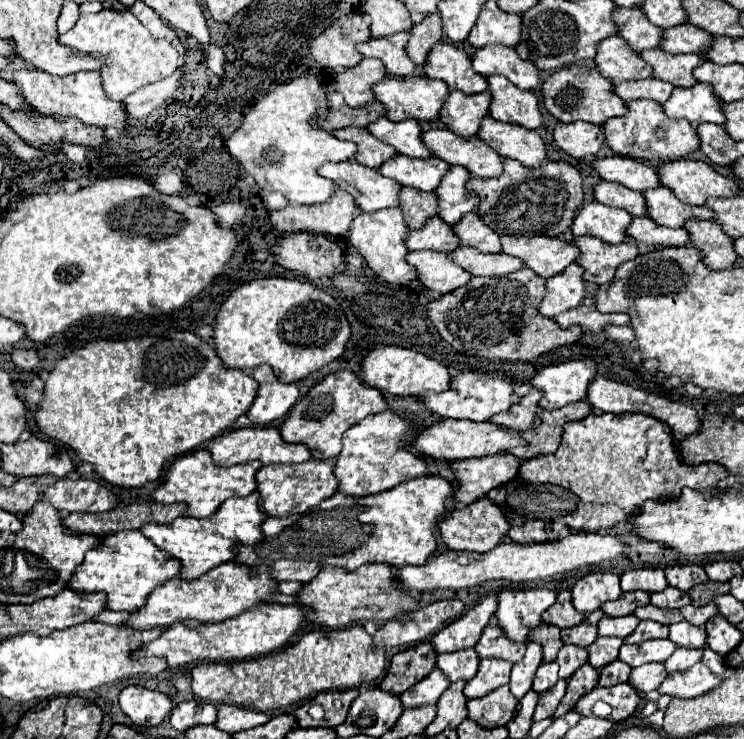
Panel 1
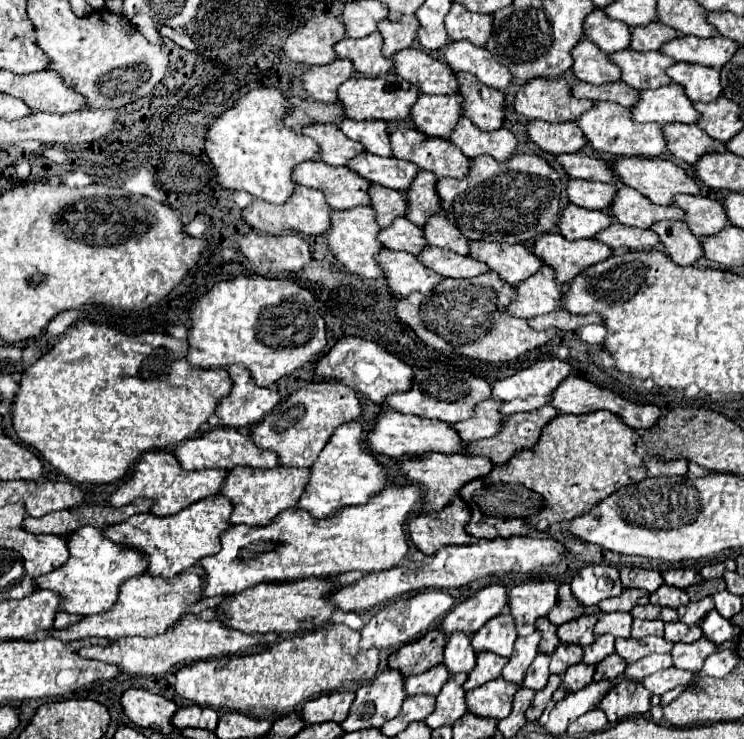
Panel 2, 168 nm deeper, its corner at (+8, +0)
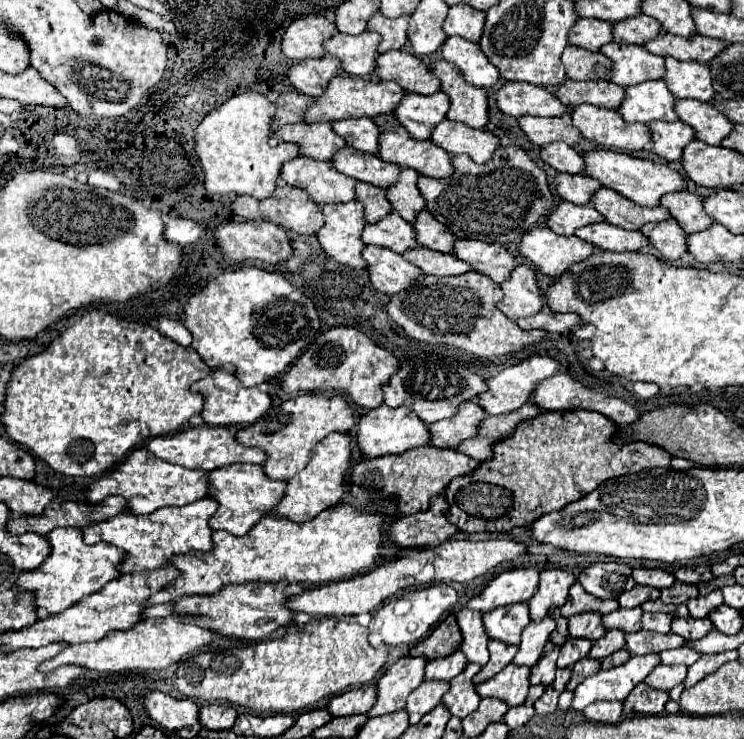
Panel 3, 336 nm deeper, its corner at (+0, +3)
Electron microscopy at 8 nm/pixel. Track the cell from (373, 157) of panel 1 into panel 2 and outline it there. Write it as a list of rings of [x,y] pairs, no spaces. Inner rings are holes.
[[[333,122],[305,126],[301,128],[301,134],[313,138],[319,144],[319,160],[331,166],[345,166],[345,160],[349,160],[349,156],[357,156],[357,152],[363,152],[361,144],[349,140]]]

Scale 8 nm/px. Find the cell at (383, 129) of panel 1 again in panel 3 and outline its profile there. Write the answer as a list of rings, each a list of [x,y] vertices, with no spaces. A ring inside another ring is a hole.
[[[345,119],[333,123],[335,133],[345,137],[347,145],[365,151],[365,153],[377,153],[377,137],[379,129],[373,119]]]

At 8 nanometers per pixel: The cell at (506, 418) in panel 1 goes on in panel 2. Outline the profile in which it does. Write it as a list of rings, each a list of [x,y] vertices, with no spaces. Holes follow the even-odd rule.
[[[483,400],[481,404],[475,406],[473,416],[461,422],[453,424],[453,430],[459,434],[463,444],[471,444],[477,442],[481,438],[489,438],[493,436],[493,432],[497,432],[497,428],[501,428],[501,420],[503,416],[497,412],[501,404],[497,404],[497,400]]]

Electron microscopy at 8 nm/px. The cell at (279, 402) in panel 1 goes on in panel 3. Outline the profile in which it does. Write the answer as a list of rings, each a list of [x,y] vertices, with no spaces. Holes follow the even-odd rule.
[[[223,365],[219,369],[215,369],[213,377],[205,377],[197,383],[193,383],[193,391],[199,391],[205,395],[205,407],[201,411],[201,417],[209,423],[209,425],[245,425],[245,423],[255,423],[257,419],[261,419],[261,415],[265,415],[273,403],[271,395],[257,389],[257,387],[245,387],[241,385],[241,381],[237,381],[235,377],[235,369],[233,365]]]

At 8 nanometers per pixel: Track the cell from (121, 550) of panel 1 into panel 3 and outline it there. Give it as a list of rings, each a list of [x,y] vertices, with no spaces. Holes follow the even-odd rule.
[[[77,527],[55,529],[47,535],[47,539],[51,541],[51,555],[41,567],[21,573],[17,585],[19,589],[37,593],[37,605],[45,607],[53,615],[73,607],[77,601],[81,601],[81,597],[97,593],[99,589],[103,589],[105,583],[121,575],[119,565],[121,559],[125,559],[125,551],[117,549],[115,545],[105,545],[105,543],[85,545],[85,541],[81,539],[81,529]]]

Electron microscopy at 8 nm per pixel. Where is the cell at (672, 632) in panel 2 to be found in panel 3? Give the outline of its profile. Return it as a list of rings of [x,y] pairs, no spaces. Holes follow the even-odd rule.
[[[675,617],[673,623],[671,623],[671,633],[677,633],[677,635],[685,637],[687,641],[691,641],[691,639],[701,639],[701,637],[705,637],[711,629],[713,629],[713,623],[711,623],[707,617],[705,617],[705,619],[693,619],[693,617],[681,619],[681,617]]]

